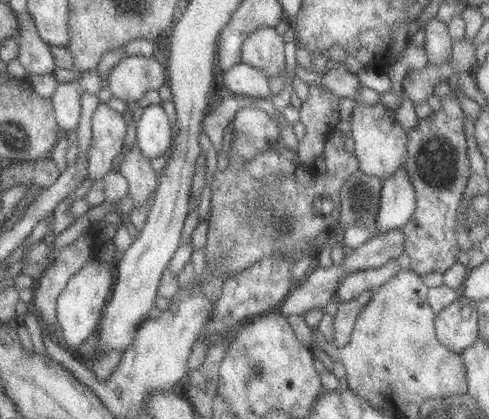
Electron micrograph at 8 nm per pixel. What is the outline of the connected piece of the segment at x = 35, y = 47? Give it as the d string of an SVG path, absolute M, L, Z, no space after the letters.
M23 16L20 19L18 44L20 53L17 59L29 78L52 75L55 72L56 60L51 52L51 46L41 39L31 16Z

